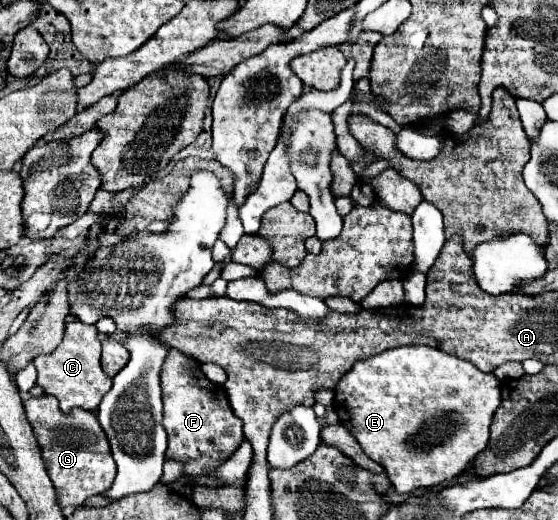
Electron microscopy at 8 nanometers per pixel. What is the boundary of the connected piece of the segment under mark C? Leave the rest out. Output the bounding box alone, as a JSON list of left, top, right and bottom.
[33,322,113,414]

